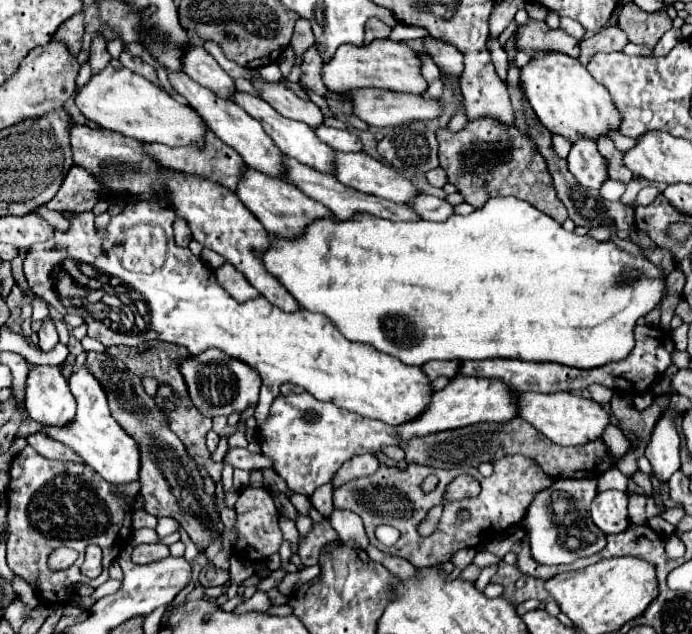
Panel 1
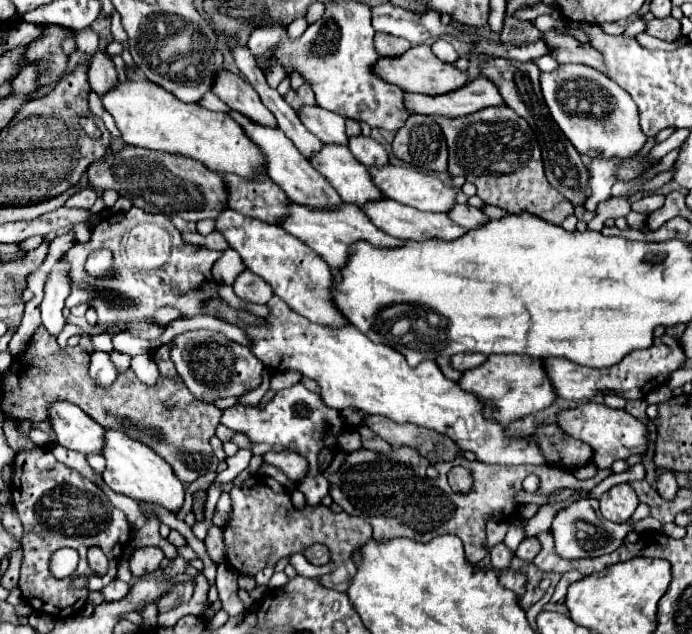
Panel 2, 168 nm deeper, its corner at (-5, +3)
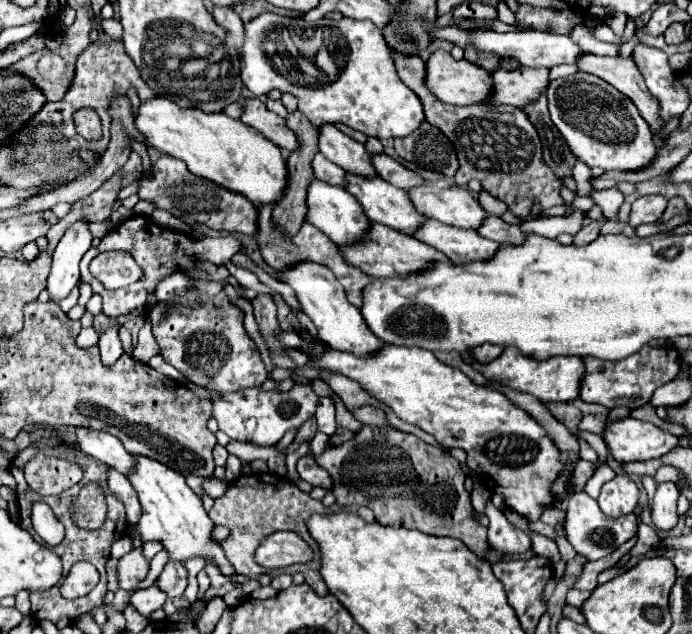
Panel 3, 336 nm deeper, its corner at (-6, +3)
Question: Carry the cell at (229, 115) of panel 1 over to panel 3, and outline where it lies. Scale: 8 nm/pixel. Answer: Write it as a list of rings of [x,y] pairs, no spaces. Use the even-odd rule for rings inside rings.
[[[312,178],[310,186],[308,186],[306,204],[308,204],[306,220],[310,224],[314,224],[318,230],[322,230],[334,244],[354,242],[370,226],[370,220],[364,216],[364,210],[360,208],[356,198],[352,198],[352,194],[348,194],[344,188],[338,188],[334,184],[324,184],[324,180]]]

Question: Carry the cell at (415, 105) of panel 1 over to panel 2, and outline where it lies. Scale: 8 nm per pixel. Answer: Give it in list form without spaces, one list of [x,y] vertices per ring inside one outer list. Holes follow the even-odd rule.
[[[475,78],[471,84],[459,88],[457,92],[441,96],[425,94],[407,94],[407,110],[411,114],[429,114],[429,116],[467,116],[487,106],[501,106],[503,98],[499,88],[489,78]]]

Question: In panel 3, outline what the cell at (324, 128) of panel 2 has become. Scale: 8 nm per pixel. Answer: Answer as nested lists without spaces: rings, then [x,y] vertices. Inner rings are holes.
[[[334,124],[318,126],[318,150],[328,156],[334,164],[340,164],[346,172],[356,172],[358,176],[374,176],[374,168],[370,164],[370,154],[364,144],[346,136]]]

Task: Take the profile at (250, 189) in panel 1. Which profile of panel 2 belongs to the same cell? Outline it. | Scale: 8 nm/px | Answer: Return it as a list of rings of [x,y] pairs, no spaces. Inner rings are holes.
[[[291,204],[289,210],[291,210],[291,216],[287,216],[281,226],[295,238],[303,240],[303,244],[313,248],[331,268],[345,268],[351,256],[351,246],[359,240],[365,240],[375,248],[399,248],[405,242],[405,240],[387,236],[383,230],[375,228],[375,224],[371,224],[367,214],[363,214],[361,208],[355,208],[353,204],[343,204],[339,208],[333,208],[333,212],[331,210],[311,210],[299,204]]]

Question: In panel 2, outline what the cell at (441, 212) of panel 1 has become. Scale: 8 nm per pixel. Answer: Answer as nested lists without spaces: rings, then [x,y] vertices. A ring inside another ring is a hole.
[[[457,204],[453,210],[451,210],[451,214],[449,214],[449,218],[453,220],[453,222],[457,222],[457,224],[461,224],[463,228],[481,228],[487,220],[489,220],[489,216],[485,216],[485,212],[481,210],[481,208],[473,208],[473,206],[469,206],[469,204]]]

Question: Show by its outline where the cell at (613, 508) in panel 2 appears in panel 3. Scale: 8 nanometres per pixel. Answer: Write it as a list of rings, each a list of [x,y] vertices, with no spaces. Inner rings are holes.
[[[620,474],[602,486],[598,504],[606,516],[620,518],[624,514],[634,512],[634,508],[638,506],[638,494],[640,494],[640,490],[638,490],[636,482],[624,474]]]

